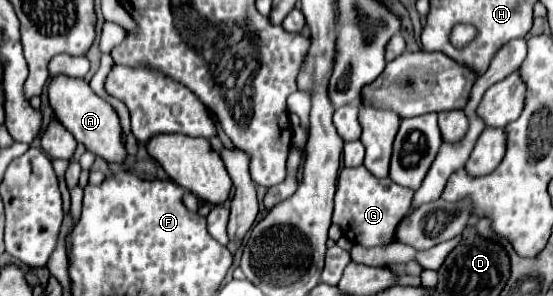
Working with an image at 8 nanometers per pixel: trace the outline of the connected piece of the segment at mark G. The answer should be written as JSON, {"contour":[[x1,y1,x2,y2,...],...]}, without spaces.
{"contour":[[366,166,356,168,342,168,340,170,340,184,336,188,334,198,334,216,332,222,336,222,344,236,348,240,354,240,362,246,380,246,392,242,394,230,402,218,412,208,414,190,406,190,404,186,398,186,390,178,374,178]]}

